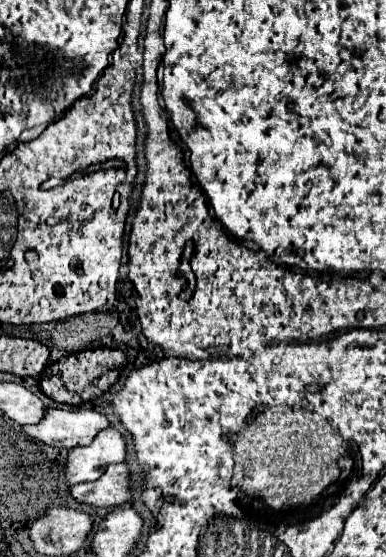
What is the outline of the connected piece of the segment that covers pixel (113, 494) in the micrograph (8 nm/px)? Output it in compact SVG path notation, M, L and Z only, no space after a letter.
M110 464L94 482L70 486L70 496L80 504L96 508L120 506L130 498L130 476L126 464Z

